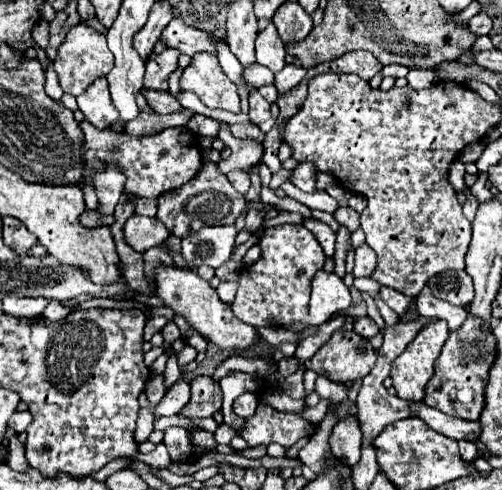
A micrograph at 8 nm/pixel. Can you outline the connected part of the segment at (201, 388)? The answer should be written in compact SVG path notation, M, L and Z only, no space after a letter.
M202 375L190 381L192 397L190 403L182 409L184 417L212 417L222 407L222 393L220 385L214 383L210 377Z

